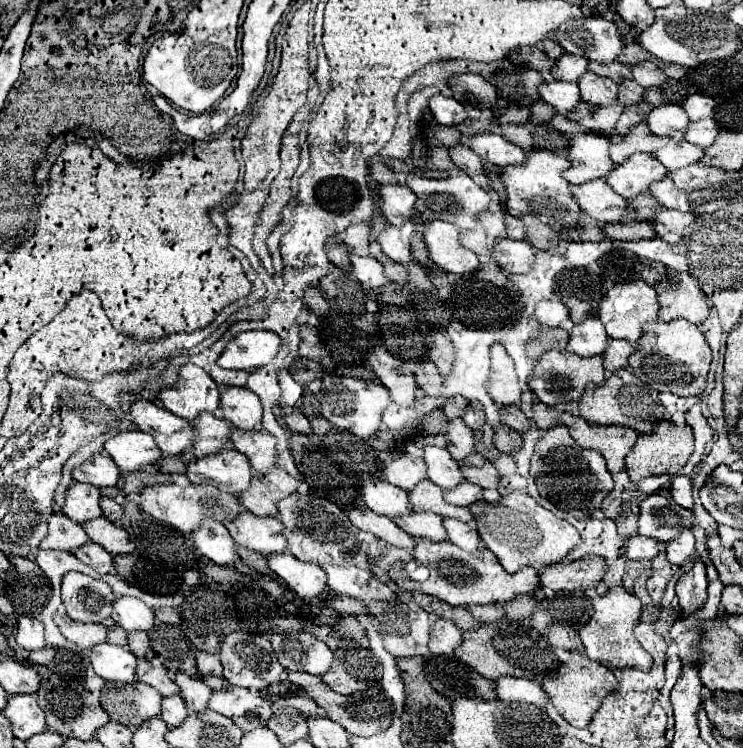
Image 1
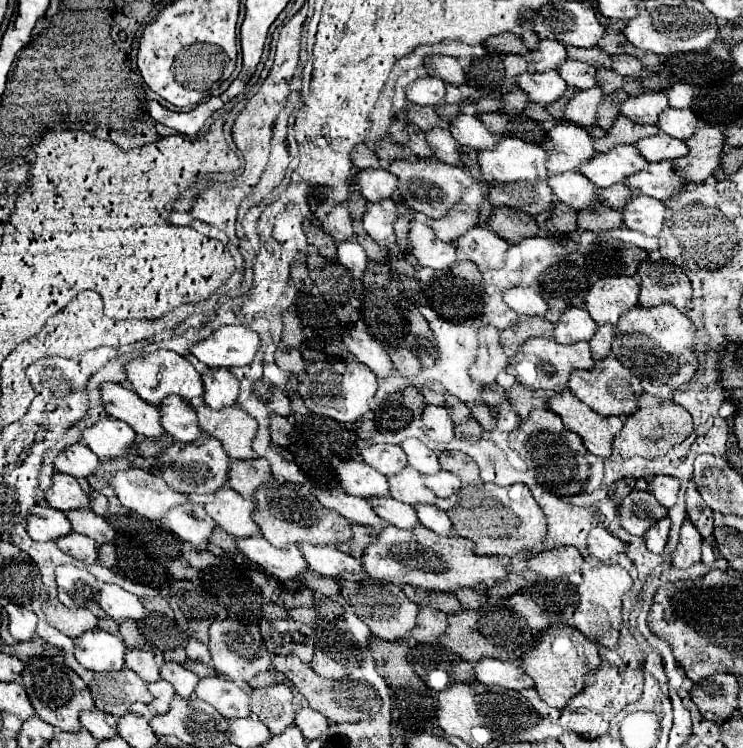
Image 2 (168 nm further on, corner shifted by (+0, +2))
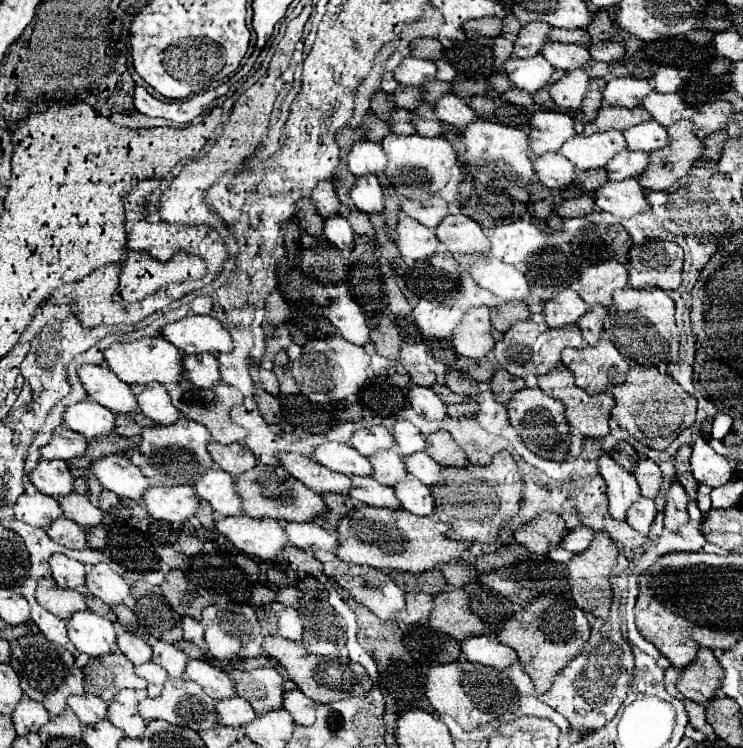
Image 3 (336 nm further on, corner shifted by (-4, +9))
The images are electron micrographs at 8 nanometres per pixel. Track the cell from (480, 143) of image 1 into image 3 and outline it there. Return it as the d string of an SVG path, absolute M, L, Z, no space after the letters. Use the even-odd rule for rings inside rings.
M444 94L442 98L438 98L434 104L434 112L436 112L438 120L452 124L460 130L466 128L466 124L470 124L470 120L476 120L476 114L472 112L472 108L456 94Z

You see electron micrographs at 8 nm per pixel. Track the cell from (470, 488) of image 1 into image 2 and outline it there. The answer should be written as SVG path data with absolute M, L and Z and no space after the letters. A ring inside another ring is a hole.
M440 471L438 475L426 477L426 485L438 495L448 499L450 495L456 495L462 489L462 481L458 475L452 475L450 471Z

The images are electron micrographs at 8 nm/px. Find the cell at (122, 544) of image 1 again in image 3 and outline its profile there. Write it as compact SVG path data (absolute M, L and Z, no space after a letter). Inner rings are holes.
M70 492L66 496L58 496L56 502L60 504L60 508L64 512L64 518L74 520L76 524L80 524L86 530L92 528L92 526L98 526L102 522L102 510L92 506L90 500L82 494Z

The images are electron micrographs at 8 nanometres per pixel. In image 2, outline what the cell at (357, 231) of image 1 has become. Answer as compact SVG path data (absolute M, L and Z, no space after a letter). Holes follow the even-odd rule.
M346 205L336 207L334 213L330 213L324 219L324 231L330 233L334 237L334 241L352 241L354 235L354 227L352 227L352 217Z

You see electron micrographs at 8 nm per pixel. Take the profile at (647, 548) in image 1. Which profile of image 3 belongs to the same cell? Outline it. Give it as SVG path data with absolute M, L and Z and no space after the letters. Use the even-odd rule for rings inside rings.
M576 526L576 528L570 528L568 534L560 540L560 546L568 552L582 552L586 550L586 544L590 544L592 538L594 538L594 530L586 526Z

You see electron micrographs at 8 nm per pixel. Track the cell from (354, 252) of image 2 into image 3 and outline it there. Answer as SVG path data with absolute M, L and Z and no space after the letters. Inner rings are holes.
M332 216L332 218L328 218L328 220L324 220L324 230L323 235L330 240L330 242L334 242L336 246L344 246L344 242L348 242L348 238L354 238L354 230L350 228L350 224L348 224L348 220L346 218L342 218L342 216Z

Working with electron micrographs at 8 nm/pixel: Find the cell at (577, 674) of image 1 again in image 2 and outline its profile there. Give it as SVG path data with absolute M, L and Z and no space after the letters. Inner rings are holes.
M558 621L558 623L550 625L546 631L542 631L542 635L536 639L534 649L530 649L526 653L526 659L522 661L520 667L526 671L526 675L530 675L534 679L536 691L540 693L540 697L550 707L562 711L572 697L576 697L580 691L584 691L586 675L590 671L598 671L600 665L602 665L602 661L598 655L598 647L594 647L594 643L586 641L584 635L578 629L574 629L572 625Z

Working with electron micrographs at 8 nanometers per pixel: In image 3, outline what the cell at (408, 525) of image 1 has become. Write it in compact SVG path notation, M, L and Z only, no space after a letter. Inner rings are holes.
M352 478L352 488L348 492L352 500L358 500L366 506L378 508L400 508L400 502L390 486L378 484L374 478Z

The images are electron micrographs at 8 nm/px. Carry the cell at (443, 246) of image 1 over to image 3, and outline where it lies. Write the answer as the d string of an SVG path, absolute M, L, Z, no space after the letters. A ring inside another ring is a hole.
M400 216L396 224L396 244L404 258L426 260L432 252L438 250L438 238L434 230L410 220L408 216Z

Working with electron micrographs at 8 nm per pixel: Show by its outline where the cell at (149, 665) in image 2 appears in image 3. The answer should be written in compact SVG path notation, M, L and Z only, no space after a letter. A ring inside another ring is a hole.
M122 632L116 636L116 642L118 642L118 650L124 656L128 656L134 664L142 664L150 660L150 646L142 638L130 632Z

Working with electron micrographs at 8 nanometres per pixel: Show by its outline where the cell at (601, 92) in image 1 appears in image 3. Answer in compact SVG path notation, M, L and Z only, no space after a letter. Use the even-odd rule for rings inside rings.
M546 40L542 44L540 54L554 68L562 68L566 72L582 68L590 60L590 54L588 54L588 50L584 46L578 46L578 44L560 44L560 42L552 42L552 40Z

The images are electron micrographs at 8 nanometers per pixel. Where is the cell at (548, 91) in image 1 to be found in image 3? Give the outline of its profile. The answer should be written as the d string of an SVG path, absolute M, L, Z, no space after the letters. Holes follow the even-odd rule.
M540 54L532 56L532 58L510 58L506 62L506 74L508 74L510 82L516 88L526 90L530 94L534 94L536 90L550 84L552 72L554 72L552 64L546 62Z

